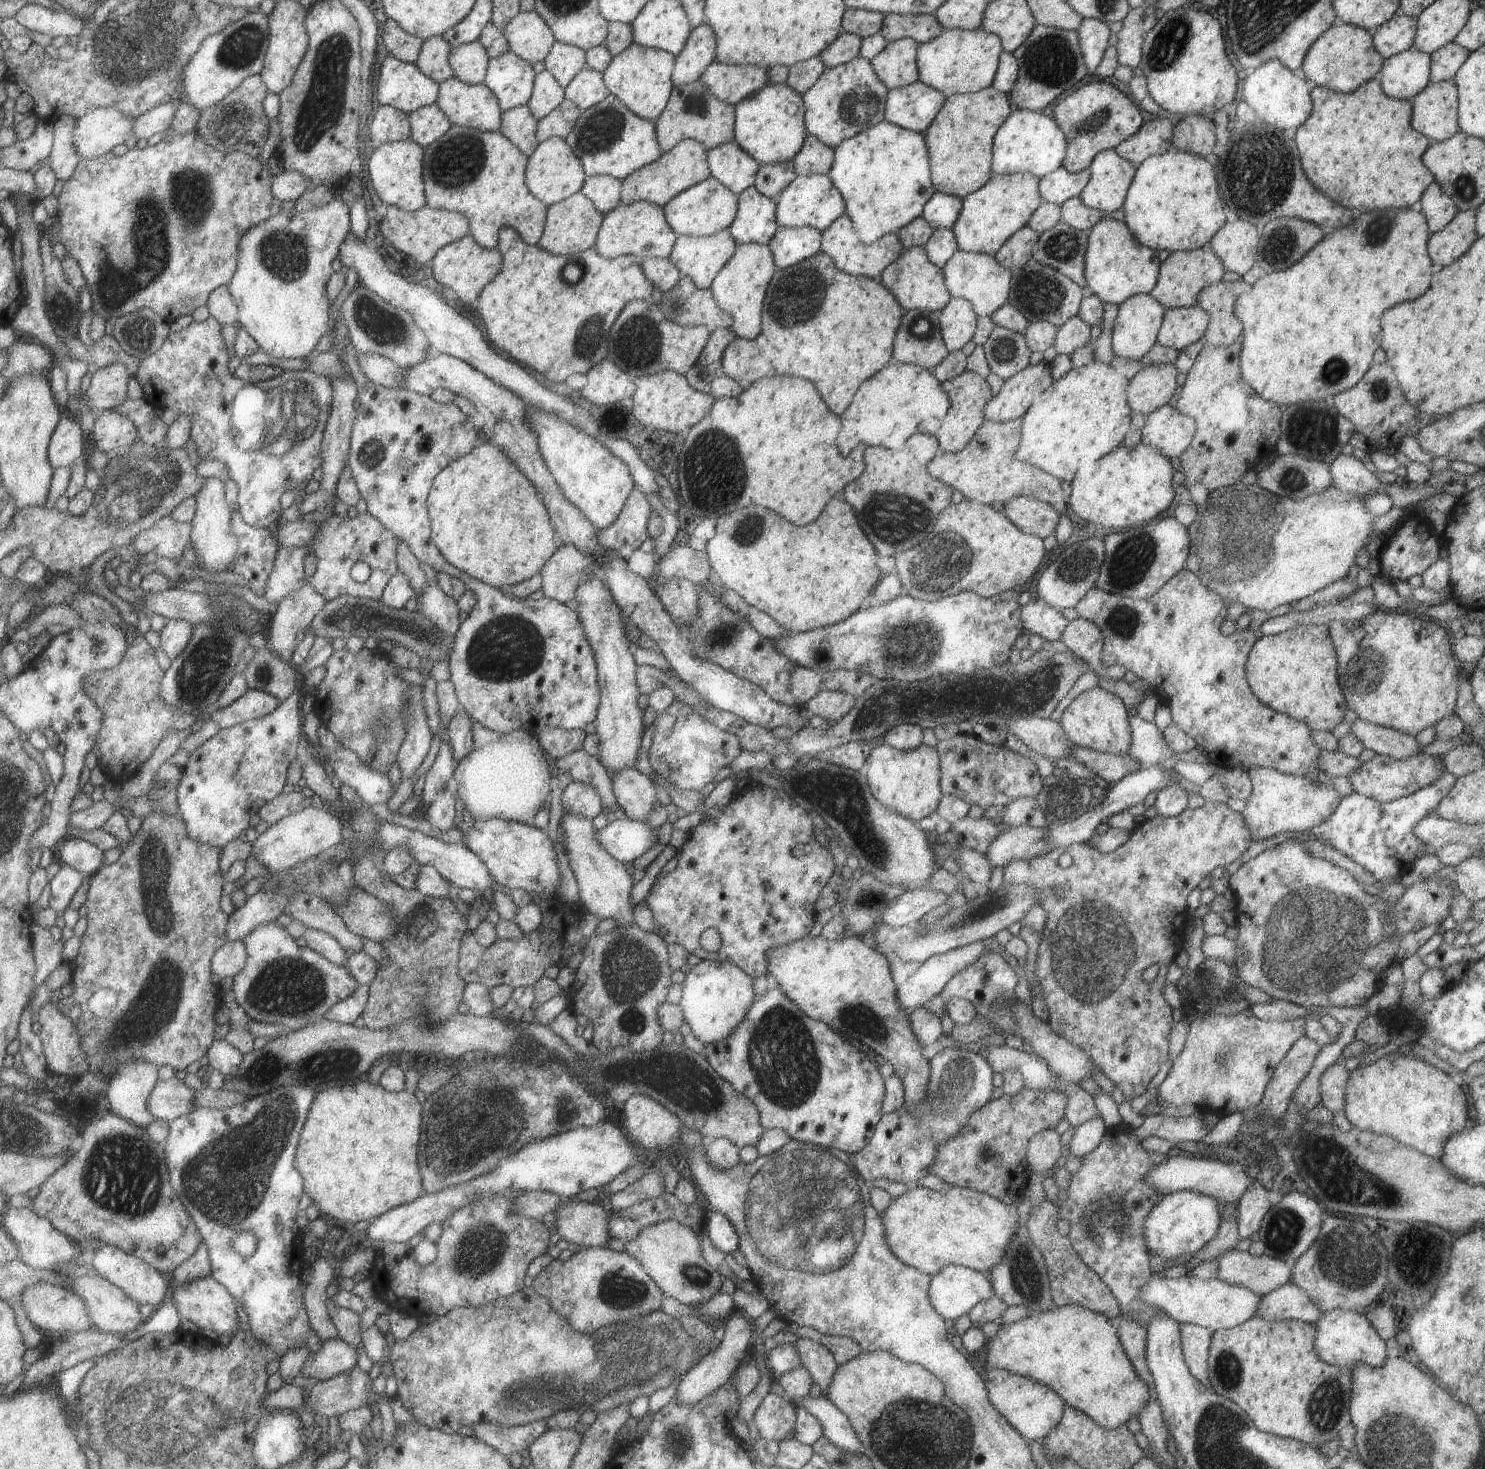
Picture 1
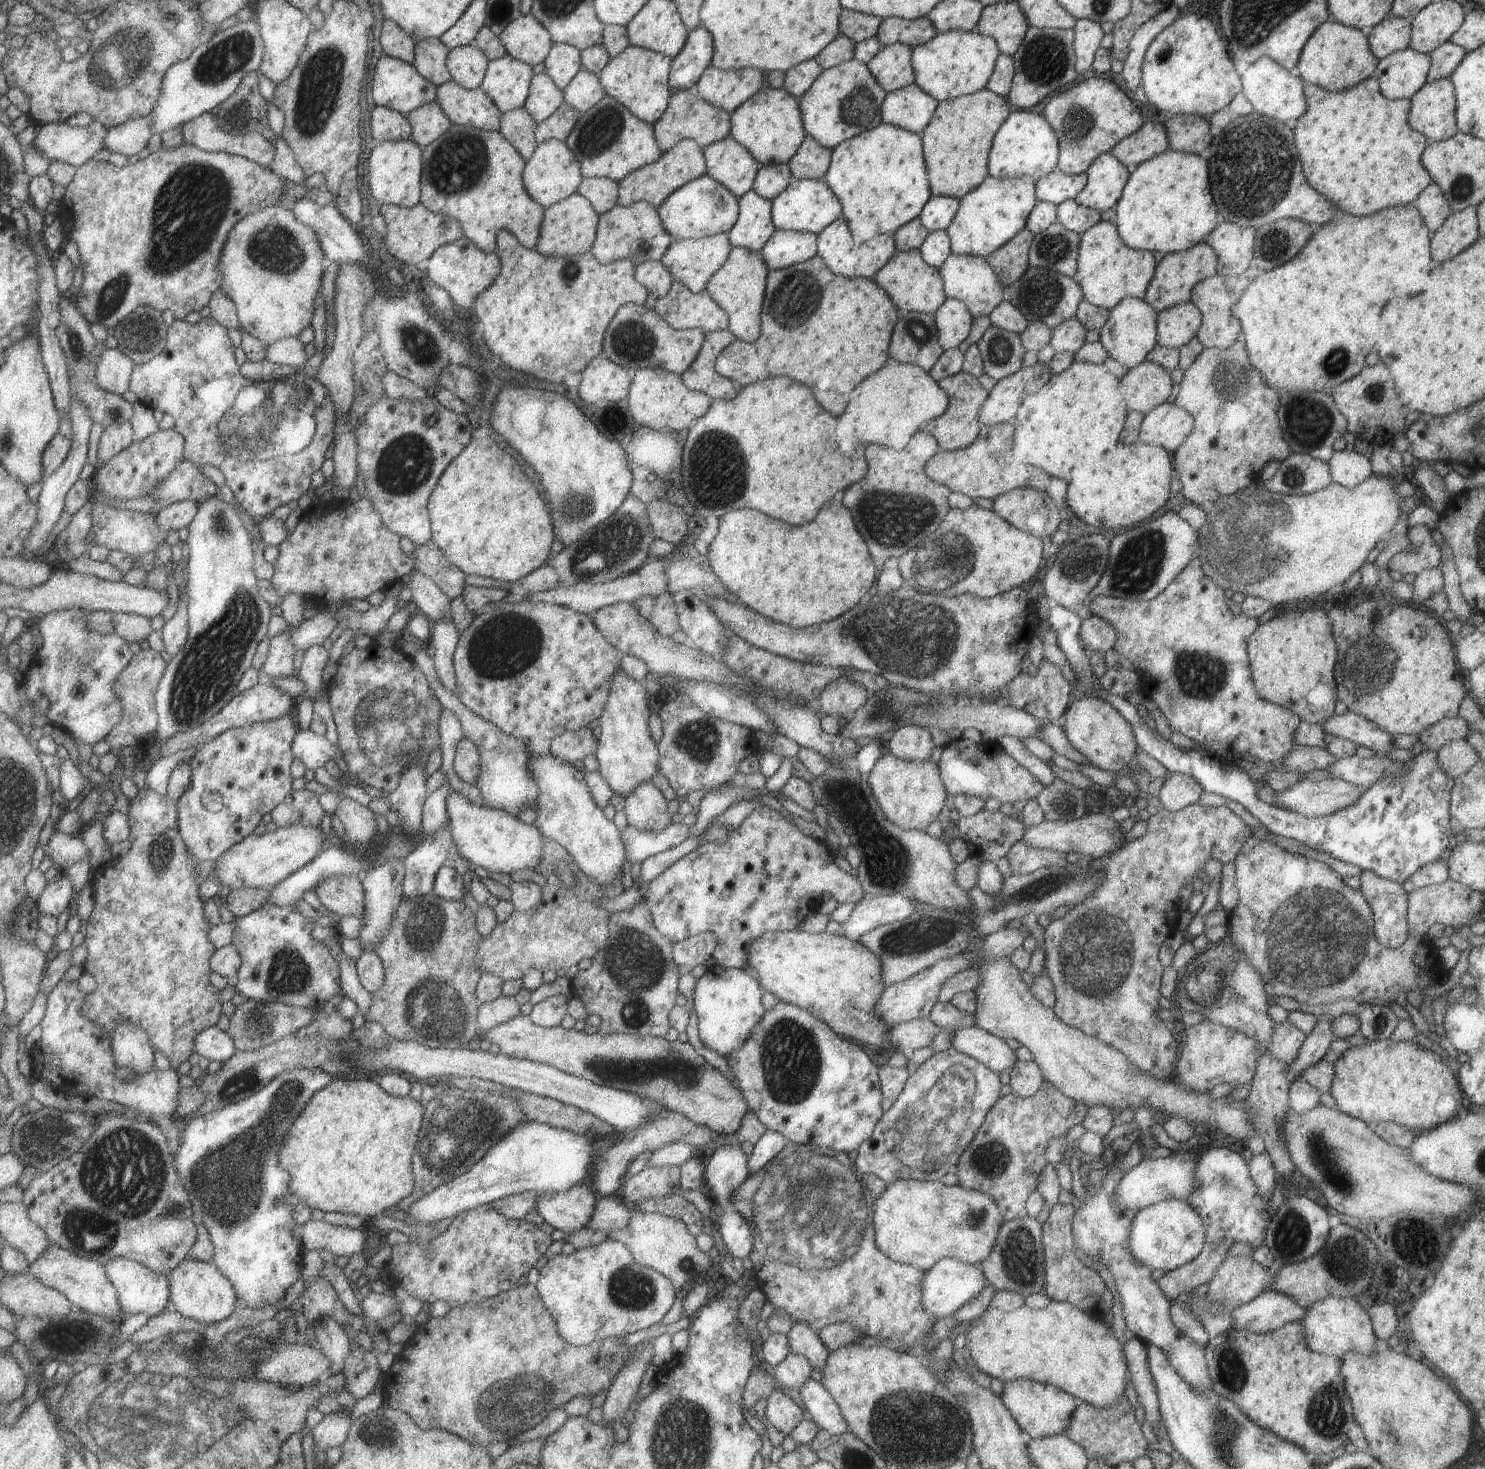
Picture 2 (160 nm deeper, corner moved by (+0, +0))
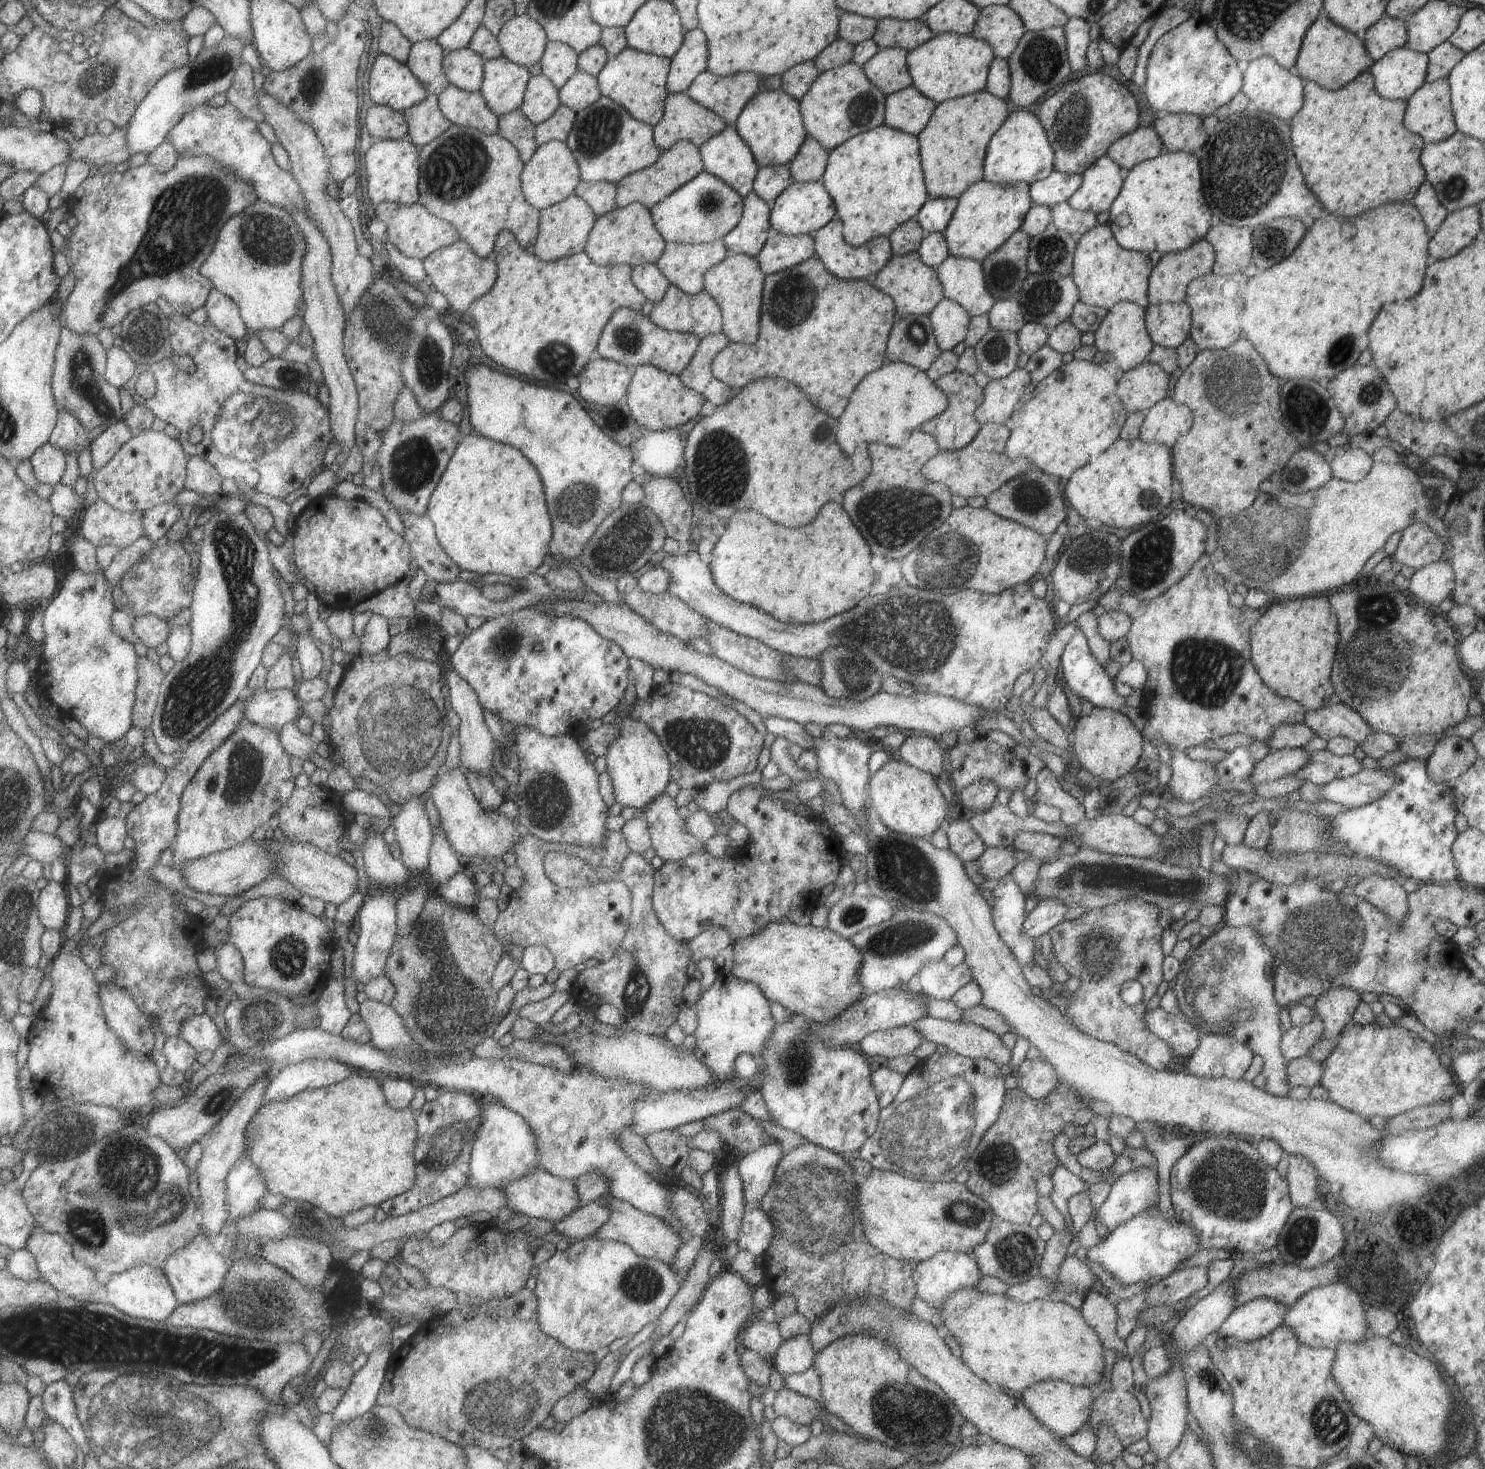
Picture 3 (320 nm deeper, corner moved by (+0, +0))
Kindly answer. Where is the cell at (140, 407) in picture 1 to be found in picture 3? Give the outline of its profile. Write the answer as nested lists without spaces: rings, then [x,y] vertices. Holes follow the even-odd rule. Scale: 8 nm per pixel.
[[[63,327],[54,370],[54,395],[61,411],[69,410],[85,428],[110,427],[120,419],[119,389],[106,377],[108,350],[98,335],[80,335]]]

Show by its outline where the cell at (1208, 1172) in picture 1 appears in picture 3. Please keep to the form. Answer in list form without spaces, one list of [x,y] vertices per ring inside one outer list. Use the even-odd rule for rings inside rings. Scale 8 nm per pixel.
[[[1139,1167],[1113,1181],[1107,1198],[1094,1210],[1093,1220],[1111,1232],[1157,1202],[1158,1178],[1153,1167]]]

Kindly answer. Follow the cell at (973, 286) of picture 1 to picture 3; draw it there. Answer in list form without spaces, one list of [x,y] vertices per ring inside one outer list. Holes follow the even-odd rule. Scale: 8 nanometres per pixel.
[[[949,255],[936,268],[936,273],[942,286],[943,296],[959,304],[970,317],[987,314],[994,305],[995,300],[985,286],[986,278],[980,261]]]

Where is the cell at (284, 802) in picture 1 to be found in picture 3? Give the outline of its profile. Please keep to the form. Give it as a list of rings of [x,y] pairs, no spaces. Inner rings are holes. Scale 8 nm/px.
[[[309,783],[305,787],[294,787],[291,794],[287,797],[285,804],[277,810],[278,827],[282,834],[290,841],[309,843],[323,849],[331,856],[343,855],[344,852],[337,844],[341,836],[347,836],[345,828],[345,813],[341,804],[341,795],[332,793],[323,786]]]

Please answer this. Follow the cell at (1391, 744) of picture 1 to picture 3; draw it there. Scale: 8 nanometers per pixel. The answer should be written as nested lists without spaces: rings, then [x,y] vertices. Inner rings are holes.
[[[1341,702],[1304,711],[1303,723],[1323,740],[1344,736],[1357,745],[1373,731],[1357,712]]]

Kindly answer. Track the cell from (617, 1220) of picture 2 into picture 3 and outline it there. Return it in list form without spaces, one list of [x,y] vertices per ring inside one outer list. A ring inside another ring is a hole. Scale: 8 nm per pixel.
[[[602,1200],[591,1201],[579,1205],[565,1218],[551,1224],[557,1234],[561,1234],[571,1242],[593,1236],[594,1232],[606,1222],[608,1214],[608,1208]]]

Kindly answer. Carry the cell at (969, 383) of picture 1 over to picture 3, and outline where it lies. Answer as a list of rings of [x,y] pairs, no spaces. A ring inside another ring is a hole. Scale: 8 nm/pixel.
[[[957,370],[939,376],[934,383],[947,397],[947,408],[932,419],[922,422],[917,429],[931,435],[937,441],[939,451],[954,451],[963,448],[978,433],[980,424],[975,420],[974,412],[982,400],[984,388],[981,388],[972,376]]]

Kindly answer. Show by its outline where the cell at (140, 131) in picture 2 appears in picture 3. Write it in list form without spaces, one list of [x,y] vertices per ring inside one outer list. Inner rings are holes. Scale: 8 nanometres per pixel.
[[[54,126],[51,132],[70,144],[71,160],[82,160],[88,163],[94,171],[105,164],[116,165],[127,161],[131,154],[124,142],[125,129],[117,127],[109,135],[96,132],[82,138],[73,136],[73,132],[67,127]]]

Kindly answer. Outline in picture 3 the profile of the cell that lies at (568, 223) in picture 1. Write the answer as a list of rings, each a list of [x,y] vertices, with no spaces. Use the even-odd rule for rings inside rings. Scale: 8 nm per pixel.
[[[571,193],[562,201],[539,211],[538,233],[531,251],[542,261],[554,261],[581,252],[585,248],[586,236],[595,219],[589,205],[581,197]]]

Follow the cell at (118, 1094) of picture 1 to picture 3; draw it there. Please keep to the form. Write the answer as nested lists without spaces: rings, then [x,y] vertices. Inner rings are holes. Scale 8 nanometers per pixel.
[[[109,981],[101,984],[100,995],[108,1023],[126,1047],[133,1052],[149,1055],[154,1042],[150,1022],[131,995]]]

